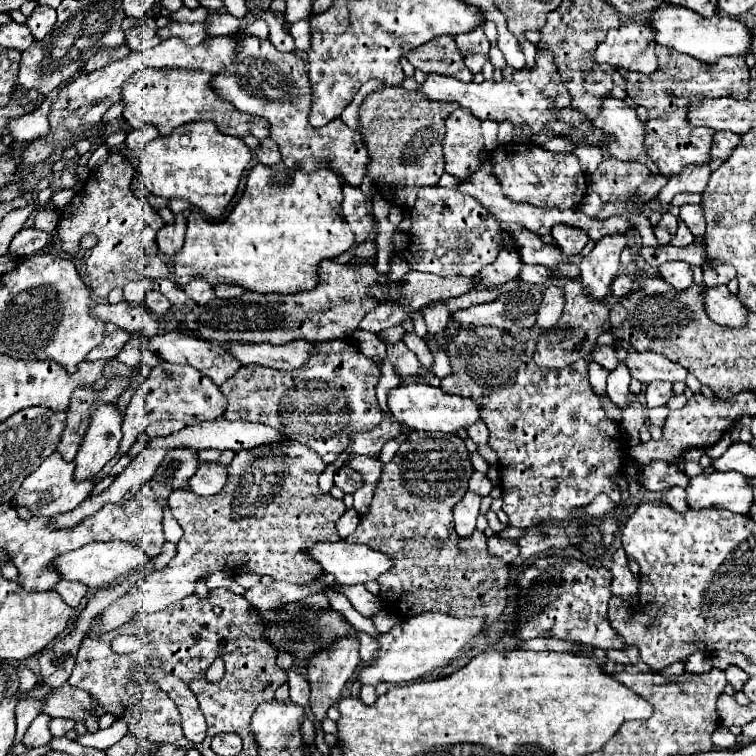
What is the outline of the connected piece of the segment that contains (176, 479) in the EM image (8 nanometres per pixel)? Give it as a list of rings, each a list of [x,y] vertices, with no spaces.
[[[170,449],[160,463],[154,479],[166,483],[170,489],[184,489],[188,479],[196,473],[198,453],[190,449]]]

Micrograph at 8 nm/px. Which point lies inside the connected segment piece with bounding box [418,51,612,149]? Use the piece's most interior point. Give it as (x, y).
(536, 97)

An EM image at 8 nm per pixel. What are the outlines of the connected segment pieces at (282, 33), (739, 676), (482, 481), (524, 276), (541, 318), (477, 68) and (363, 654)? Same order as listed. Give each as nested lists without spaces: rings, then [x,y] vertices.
[[[268,11],[268,13],[264,15],[264,21],[266,21],[266,23],[268,23],[268,27],[270,27],[270,41],[272,41],[280,51],[284,51],[284,53],[288,53],[288,51],[296,51],[292,35],[290,35],[290,33],[286,33],[286,29],[284,29],[282,21],[280,21],[280,19],[276,19],[276,17],[274,17],[274,13],[270,13],[270,11]]]
[[[728,667],[726,669],[726,677],[728,677],[728,683],[736,689],[736,691],[742,691],[742,687],[744,687],[744,683],[748,681],[748,675],[746,675],[746,671],[742,671],[740,667]]]
[[[474,471],[468,483],[470,483],[470,491],[474,491],[474,493],[478,493],[478,495],[482,495],[482,497],[486,497],[486,495],[492,491],[492,483],[490,483],[488,477],[486,477],[484,473],[480,473],[480,471]]]
[[[524,265],[524,269],[520,269],[520,281],[526,283],[536,283],[536,285],[544,285],[550,281],[550,271],[542,265]]]
[[[548,285],[544,289],[544,297],[542,297],[540,309],[536,313],[536,327],[544,329],[544,331],[556,327],[562,311],[564,311],[564,297],[562,297],[560,287]]]
[[[467,54],[464,57],[465,65],[470,69],[473,74],[482,71],[483,65],[488,59],[487,55],[482,54]]]
[[[358,633],[358,641],[360,641],[360,659],[364,663],[368,663],[372,659],[372,655],[376,653],[376,649],[378,649],[376,637],[372,637],[368,633]]]

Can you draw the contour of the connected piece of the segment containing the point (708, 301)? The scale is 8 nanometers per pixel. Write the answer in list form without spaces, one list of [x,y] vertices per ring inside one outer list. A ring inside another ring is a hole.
[[[726,285],[718,287],[702,287],[702,297],[704,297],[704,309],[706,315],[724,327],[742,327],[746,325],[748,319],[748,309],[740,303],[736,295],[728,291]]]

